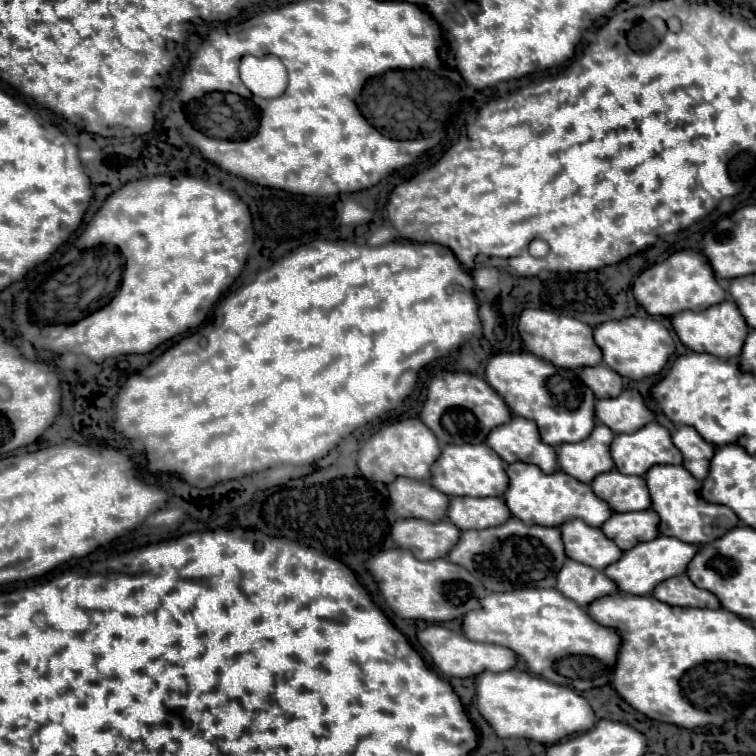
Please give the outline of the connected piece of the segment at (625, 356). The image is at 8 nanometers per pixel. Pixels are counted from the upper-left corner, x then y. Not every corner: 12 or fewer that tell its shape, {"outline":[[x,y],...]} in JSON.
{"outline":[[654,317],[594,329],[602,363],[628,379],[658,375],[676,351]]}

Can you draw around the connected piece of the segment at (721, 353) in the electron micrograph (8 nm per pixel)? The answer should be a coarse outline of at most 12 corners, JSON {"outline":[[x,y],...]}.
{"outline":[[734,301],[672,317],[680,341],[734,359],[750,331]]}

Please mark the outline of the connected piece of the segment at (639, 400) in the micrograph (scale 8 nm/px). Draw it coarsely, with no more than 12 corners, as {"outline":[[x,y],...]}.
{"outline":[[636,389],[598,399],[596,417],[634,433],[656,415]]}

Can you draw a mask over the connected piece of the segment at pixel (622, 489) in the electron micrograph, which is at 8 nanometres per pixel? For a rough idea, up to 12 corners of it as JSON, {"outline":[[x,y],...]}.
{"outline":[[618,469],[592,489],[618,513],[652,505],[646,479]]}

